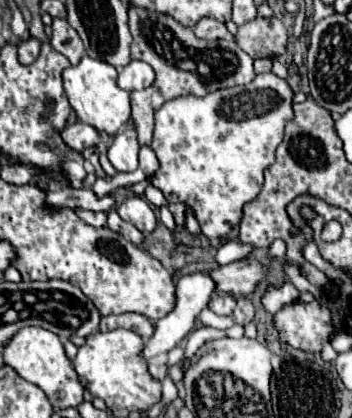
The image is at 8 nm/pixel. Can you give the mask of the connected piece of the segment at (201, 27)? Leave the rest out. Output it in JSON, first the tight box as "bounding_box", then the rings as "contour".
{"bounding_box":[194,18,226,40],"contour":[[[202,18],[194,26],[194,34],[202,40],[218,40],[218,38],[226,36],[226,26],[214,18]]]}

